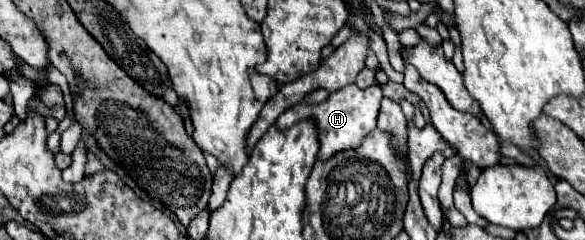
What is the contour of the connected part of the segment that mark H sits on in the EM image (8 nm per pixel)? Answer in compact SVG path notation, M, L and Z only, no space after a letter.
M355 84L345 86L333 94L321 104L309 104L309 102L299 102L297 106L289 108L279 116L275 122L277 128L289 128L291 124L299 120L313 120L317 126L317 136L319 136L319 160L329 160L329 156L335 156L335 152L343 150L355 150L363 142L363 138L377 128L377 114L379 114L379 104L381 104L381 88L377 84L361 90Z

